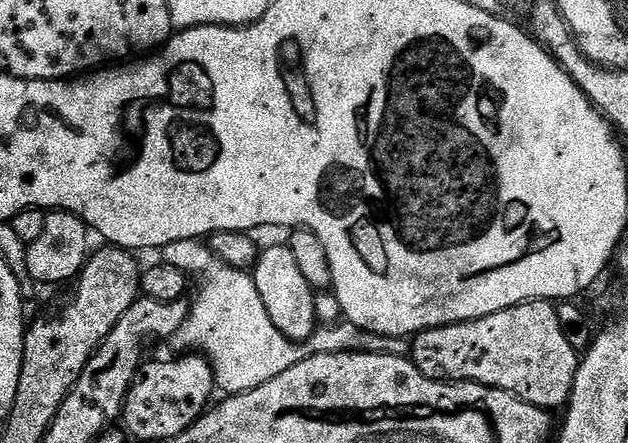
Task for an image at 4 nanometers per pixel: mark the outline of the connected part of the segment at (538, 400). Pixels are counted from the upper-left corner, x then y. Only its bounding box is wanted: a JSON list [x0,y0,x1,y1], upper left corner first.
[412,301,580,413]

